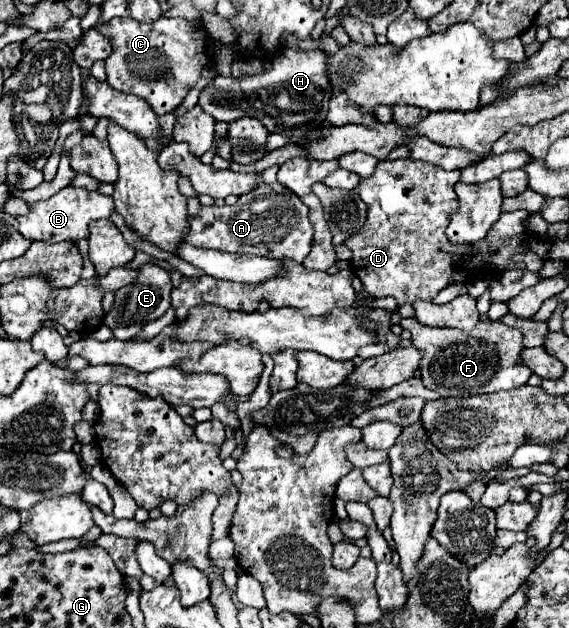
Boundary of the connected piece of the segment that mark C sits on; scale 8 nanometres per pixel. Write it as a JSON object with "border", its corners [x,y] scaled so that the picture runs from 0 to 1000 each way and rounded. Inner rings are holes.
{"border":[[[202,29],[170,35],[163,45],[199,70],[199,83],[185,96],[188,131],[209,146],[258,159],[276,185],[304,178],[353,124],[353,111],[364,102],[364,64],[367,89],[374,86],[374,64],[364,61],[353,32],[279,29],[269,38],[244,38],[234,29]]]}

